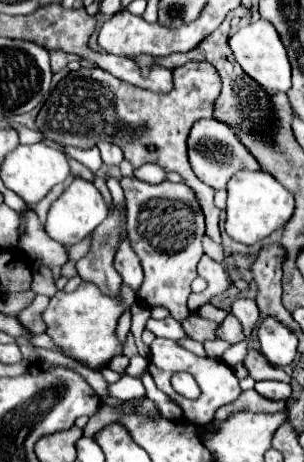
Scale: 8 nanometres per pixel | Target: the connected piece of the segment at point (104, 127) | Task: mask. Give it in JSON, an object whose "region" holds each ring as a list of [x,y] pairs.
{"region":[[[188,62],[176,70],[178,74],[174,76],[174,86],[168,94],[156,94],[152,90],[130,86],[102,68],[80,68],[78,72],[70,72],[50,92],[46,104],[38,112],[36,126],[44,138],[56,144],[92,148],[106,140],[118,144],[124,158],[130,160],[134,168],[154,162],[166,172],[178,172],[198,194],[206,218],[206,234],[220,244],[220,210],[214,204],[216,190],[200,182],[196,176],[194,182],[190,182],[186,138],[196,120],[214,116],[214,100],[218,98],[222,82],[216,68],[206,62]]]}

